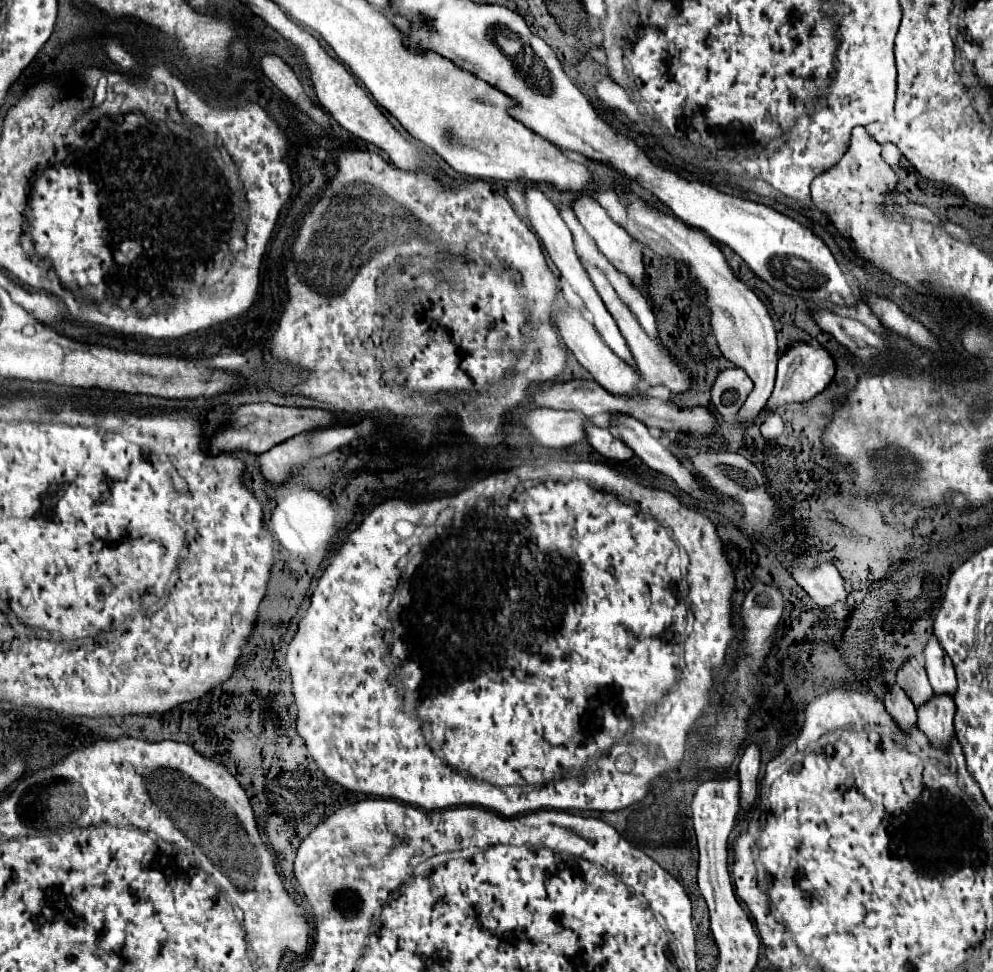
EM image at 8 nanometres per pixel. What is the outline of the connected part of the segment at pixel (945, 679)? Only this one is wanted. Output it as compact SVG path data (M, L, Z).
M934 637L928 641L924 649L926 657L926 673L928 681L934 689L934 695L954 695L956 693L956 673L952 667L950 657L946 657L944 649L934 641Z

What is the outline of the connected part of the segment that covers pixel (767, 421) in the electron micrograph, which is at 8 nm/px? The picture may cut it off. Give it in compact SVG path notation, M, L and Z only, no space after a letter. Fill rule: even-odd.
M772 411L772 413L762 417L760 433L762 433L764 439L776 439L782 433L782 429L784 429L784 421L776 411Z

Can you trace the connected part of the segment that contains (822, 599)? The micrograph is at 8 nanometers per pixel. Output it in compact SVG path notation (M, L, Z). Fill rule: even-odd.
M820 563L814 569L800 565L792 571L792 577L820 609L832 607L834 603L844 603L848 597L844 579L840 577L838 569L830 563Z

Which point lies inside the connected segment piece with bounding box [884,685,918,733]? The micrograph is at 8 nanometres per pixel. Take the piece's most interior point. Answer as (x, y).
(897, 704)

